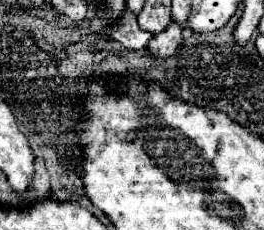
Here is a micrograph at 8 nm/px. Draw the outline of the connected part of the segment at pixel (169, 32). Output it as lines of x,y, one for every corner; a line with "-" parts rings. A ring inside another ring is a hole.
171,22
167,26
167,30
163,30
161,34
155,34
151,38
151,44
147,44
147,48
151,50
153,56
169,58
177,52
177,48
181,44
181,32
183,32
183,26
179,26
177,22

